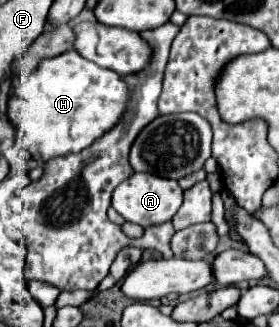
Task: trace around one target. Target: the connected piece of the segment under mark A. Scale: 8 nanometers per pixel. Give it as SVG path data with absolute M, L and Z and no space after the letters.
M133 173L127 181L113 191L113 209L129 223L137 223L143 229L171 221L183 203L183 189L175 179L155 177L151 173Z

